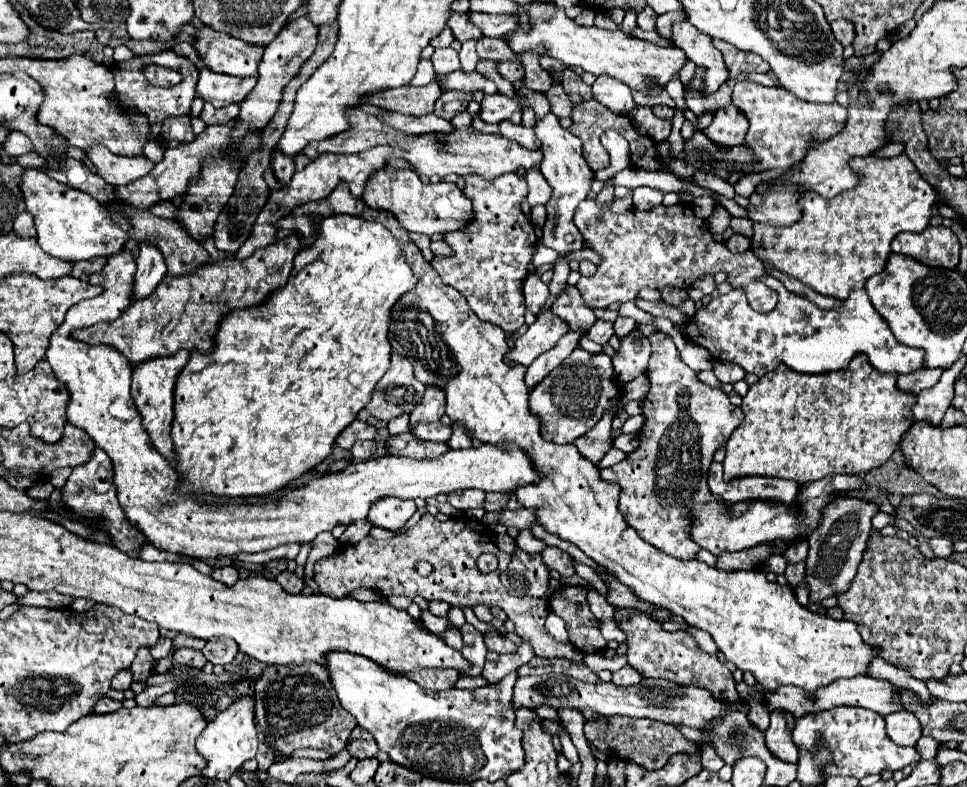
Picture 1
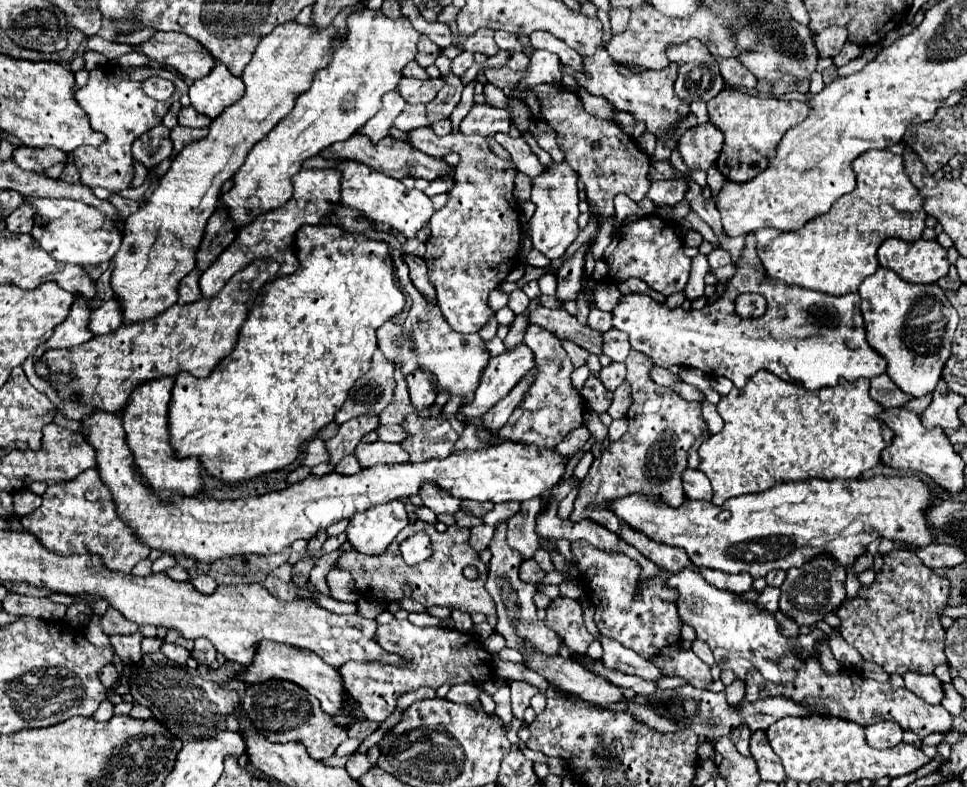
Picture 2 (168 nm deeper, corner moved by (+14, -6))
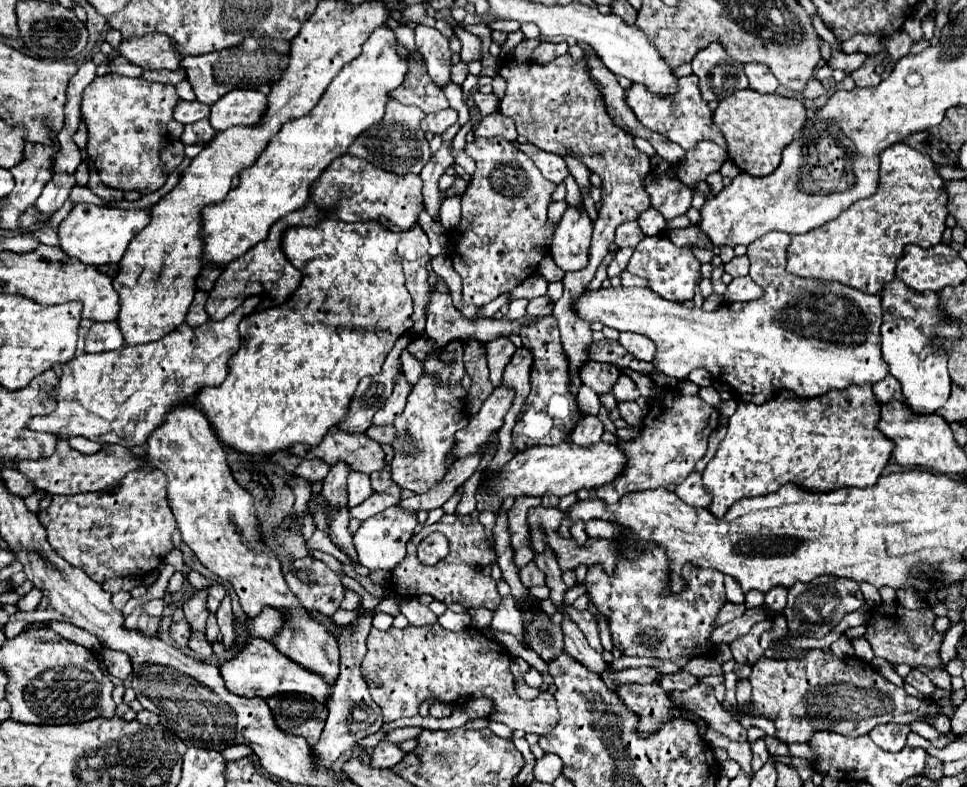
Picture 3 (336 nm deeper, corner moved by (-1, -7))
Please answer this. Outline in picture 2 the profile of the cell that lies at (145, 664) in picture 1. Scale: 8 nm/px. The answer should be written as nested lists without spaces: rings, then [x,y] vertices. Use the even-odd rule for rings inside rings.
[[[137,630],[129,636],[123,636],[123,634],[115,634],[115,636],[109,636],[111,638],[111,644],[115,648],[115,652],[119,654],[119,658],[123,660],[125,666],[129,666],[129,662],[137,662],[137,658],[141,658],[141,640],[143,640],[143,634]]]

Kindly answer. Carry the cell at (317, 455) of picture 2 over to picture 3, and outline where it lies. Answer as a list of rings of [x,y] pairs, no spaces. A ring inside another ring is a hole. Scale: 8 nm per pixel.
[[[306,459],[306,461],[302,461],[302,463],[296,467],[294,475],[304,477],[304,479],[308,479],[308,481],[316,483],[316,481],[320,481],[322,477],[326,477],[326,475],[328,475],[328,471],[330,471],[328,463],[320,461],[320,459]]]

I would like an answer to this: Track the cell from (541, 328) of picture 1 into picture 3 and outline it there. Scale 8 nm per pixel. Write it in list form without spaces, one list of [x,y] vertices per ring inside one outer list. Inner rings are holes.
[[[500,385],[492,391],[492,395],[482,403],[480,411],[470,417],[464,429],[456,433],[456,459],[476,453],[488,441],[488,437],[502,427],[502,419],[510,409],[512,399],[514,395],[510,387]]]

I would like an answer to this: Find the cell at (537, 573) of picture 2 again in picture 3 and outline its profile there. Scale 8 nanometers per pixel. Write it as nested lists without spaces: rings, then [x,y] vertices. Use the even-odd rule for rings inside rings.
[[[530,561],[526,567],[520,569],[520,581],[524,587],[534,587],[534,585],[544,585],[546,583],[546,575]]]

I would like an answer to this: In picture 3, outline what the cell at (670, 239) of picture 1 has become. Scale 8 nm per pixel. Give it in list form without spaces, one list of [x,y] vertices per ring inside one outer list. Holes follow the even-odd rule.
[[[660,233],[654,237],[644,237],[636,245],[626,271],[648,279],[648,283],[650,283],[648,287],[652,291],[656,291],[660,297],[664,297],[668,301],[676,301],[676,303],[692,301],[696,285],[700,281],[700,261],[692,255],[692,249],[676,247],[666,233]]]

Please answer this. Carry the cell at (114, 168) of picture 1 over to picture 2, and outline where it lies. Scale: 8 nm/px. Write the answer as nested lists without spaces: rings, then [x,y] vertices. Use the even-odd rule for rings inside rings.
[[[107,64],[107,66],[91,70],[87,84],[81,90],[77,90],[75,100],[89,116],[91,128],[105,134],[105,142],[97,148],[79,146],[77,150],[73,150],[73,162],[81,174],[81,182],[89,188],[101,186],[109,192],[121,192],[129,188],[133,180],[133,156],[129,156],[131,144],[147,130],[161,124],[171,104],[179,100],[183,94],[187,94],[187,90],[189,86],[181,78],[161,68],[121,68],[115,64]],[[145,74],[155,74],[155,76],[163,76],[165,80],[171,80],[175,84],[175,92],[171,100],[157,102],[149,98],[147,94],[143,94],[141,84],[145,80]]]

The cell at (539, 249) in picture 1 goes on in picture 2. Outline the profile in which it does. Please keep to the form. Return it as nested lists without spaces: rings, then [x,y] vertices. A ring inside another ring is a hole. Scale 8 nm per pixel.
[[[529,250],[529,254],[525,256],[525,262],[527,262],[527,266],[533,266],[533,268],[549,268],[551,266],[551,260],[549,258],[545,258],[539,250]]]

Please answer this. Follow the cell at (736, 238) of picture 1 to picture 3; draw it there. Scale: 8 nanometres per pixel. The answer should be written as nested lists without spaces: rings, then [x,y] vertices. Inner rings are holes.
[[[742,255],[742,257],[734,257],[730,263],[726,263],[724,271],[730,273],[732,277],[742,277],[742,275],[748,275],[748,267],[750,267],[750,261],[746,255]]]

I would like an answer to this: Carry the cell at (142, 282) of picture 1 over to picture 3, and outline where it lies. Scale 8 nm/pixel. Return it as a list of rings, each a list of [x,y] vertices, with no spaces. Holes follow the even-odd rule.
[[[116,321],[112,323],[94,323],[86,333],[86,353],[100,353],[120,349],[124,339],[120,335],[120,327]]]

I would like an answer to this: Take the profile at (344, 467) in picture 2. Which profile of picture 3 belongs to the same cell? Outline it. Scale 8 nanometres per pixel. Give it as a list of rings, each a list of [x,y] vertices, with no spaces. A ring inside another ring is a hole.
[[[352,471],[348,475],[348,507],[356,507],[372,495],[372,485],[368,475],[360,475],[360,471]]]

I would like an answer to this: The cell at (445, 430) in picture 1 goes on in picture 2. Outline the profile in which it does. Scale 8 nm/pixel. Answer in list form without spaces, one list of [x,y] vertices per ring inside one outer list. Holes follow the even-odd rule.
[[[379,424],[375,428],[381,442],[401,442],[405,440],[405,430],[399,424]]]

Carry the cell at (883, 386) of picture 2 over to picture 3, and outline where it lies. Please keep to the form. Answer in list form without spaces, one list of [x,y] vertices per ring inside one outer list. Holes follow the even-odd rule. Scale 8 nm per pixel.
[[[892,375],[884,377],[882,381],[878,381],[872,389],[874,389],[876,399],[880,399],[882,403],[892,401],[892,399],[896,399],[896,401],[904,401],[904,395],[902,395],[900,383],[898,383],[898,381],[896,381],[896,377],[892,377]]]

